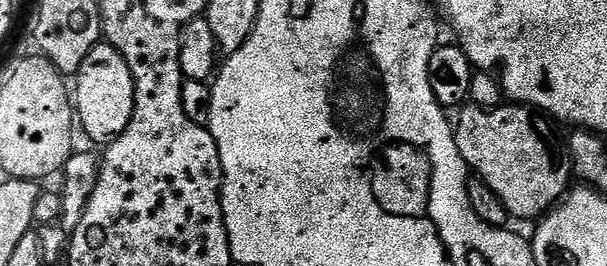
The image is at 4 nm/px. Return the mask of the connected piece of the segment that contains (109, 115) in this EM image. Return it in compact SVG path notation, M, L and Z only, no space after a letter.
M99 43L84 59L76 74L78 90L72 93L76 102L76 121L94 141L109 143L120 136L128 127L134 110L134 80L128 63L108 43Z

